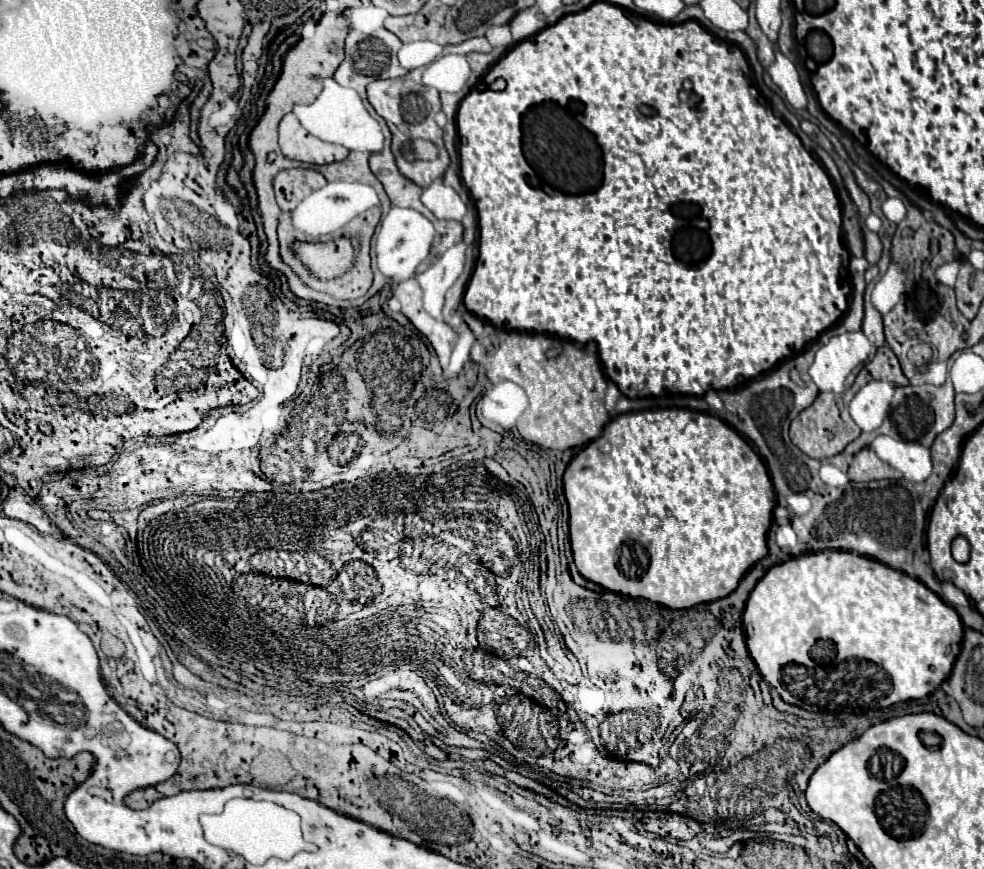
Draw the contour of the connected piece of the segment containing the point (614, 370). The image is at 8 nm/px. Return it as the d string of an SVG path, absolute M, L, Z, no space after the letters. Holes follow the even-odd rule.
M594 2L582 12L576 14L566 14L562 16L554 26L544 28L536 36L530 36L516 44L512 50L508 50L496 64L490 68L478 82L476 86L468 92L468 96L462 100L460 110L458 110L458 136L460 136L460 176L464 184L468 186L476 210L478 210L478 222L480 222L480 244L478 244L478 262L476 270L470 278L470 284L466 288L464 304L466 310L490 320L494 326L502 330L526 330L526 332L544 332L544 334L554 334L560 338L572 338L574 342L586 344L586 342L596 342L598 346L598 356L604 364L606 376L620 388L620 392L628 398L648 398L648 396L660 396L660 394L694 394L694 396L704 396L708 390L730 390L734 386L746 386L754 376L774 368L782 360L794 358L794 354L800 354L812 340L816 340L824 330L828 330L848 308L848 292L850 292L850 280L848 280L848 260L850 254L846 250L844 238L842 238L842 208L838 202L838 196L834 192L834 186L826 174L826 170L814 160L814 156L804 150L800 138L790 130L790 126L778 118L770 104L760 96L752 70L746 62L744 52L734 44L726 42L714 34L710 34L706 28L702 28L696 20L686 20L682 24L664 24L664 22L654 22L648 20L636 12L624 10L620 6L608 4L608 2ZM496 78L506 80L504 90L490 90L486 88L486 82L494 82ZM696 94L696 100L682 100L680 96L692 96Z

